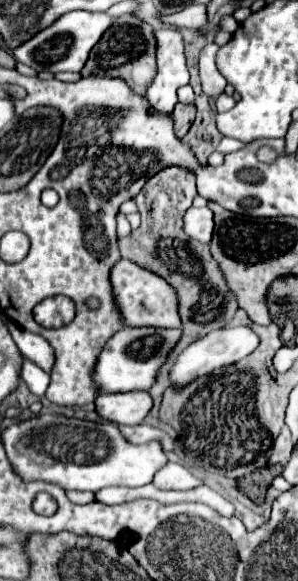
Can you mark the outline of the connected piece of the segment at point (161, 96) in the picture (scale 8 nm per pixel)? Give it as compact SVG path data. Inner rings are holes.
M158 29L156 33L158 75L148 87L148 103L154 113L172 117L178 103L176 91L188 83L188 67L184 55L184 39L176 29Z

